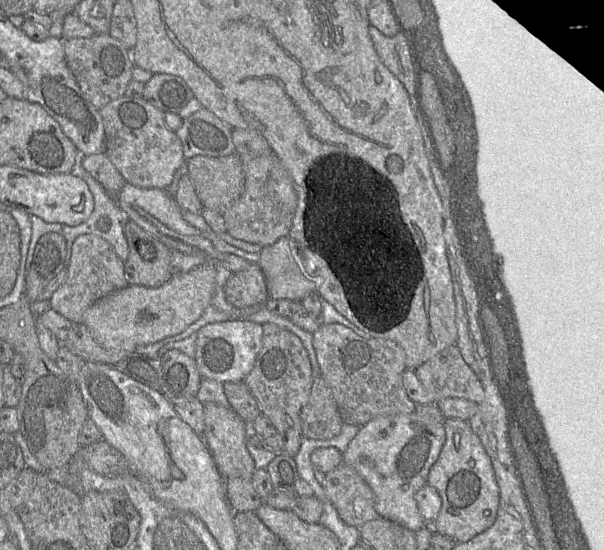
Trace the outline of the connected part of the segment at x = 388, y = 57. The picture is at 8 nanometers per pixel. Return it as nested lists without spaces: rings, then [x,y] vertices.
[[[372,25],[369,26],[369,34],[380,60],[401,82],[408,93],[410,105],[416,118],[416,111],[419,109],[415,97],[414,72],[405,37],[399,31],[393,37],[385,36]]]

